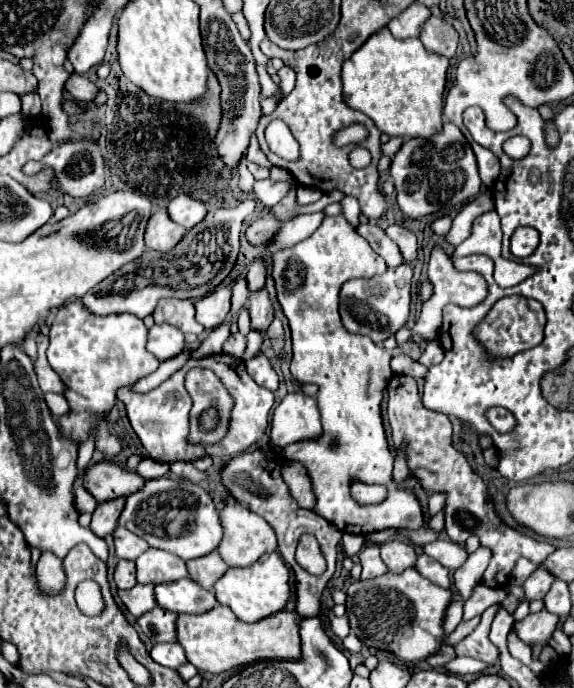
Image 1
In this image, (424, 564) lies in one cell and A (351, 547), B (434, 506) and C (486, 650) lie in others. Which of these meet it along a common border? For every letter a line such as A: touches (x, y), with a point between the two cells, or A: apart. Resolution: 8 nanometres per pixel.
A: apart
B: apart
C: apart

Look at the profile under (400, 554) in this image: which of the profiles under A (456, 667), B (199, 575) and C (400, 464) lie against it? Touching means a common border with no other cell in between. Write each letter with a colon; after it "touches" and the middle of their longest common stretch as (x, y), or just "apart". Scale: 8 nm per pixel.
A: apart
B: apart
C: apart

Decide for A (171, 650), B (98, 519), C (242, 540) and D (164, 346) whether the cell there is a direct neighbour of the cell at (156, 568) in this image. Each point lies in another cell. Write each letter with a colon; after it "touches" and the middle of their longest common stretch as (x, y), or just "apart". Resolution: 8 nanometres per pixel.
A: apart
B: apart
C: apart
D: apart

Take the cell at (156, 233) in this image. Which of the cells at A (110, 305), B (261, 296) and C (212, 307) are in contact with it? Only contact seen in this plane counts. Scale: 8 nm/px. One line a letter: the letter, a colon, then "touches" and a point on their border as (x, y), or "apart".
A: touches (169, 248)
B: apart
C: apart

